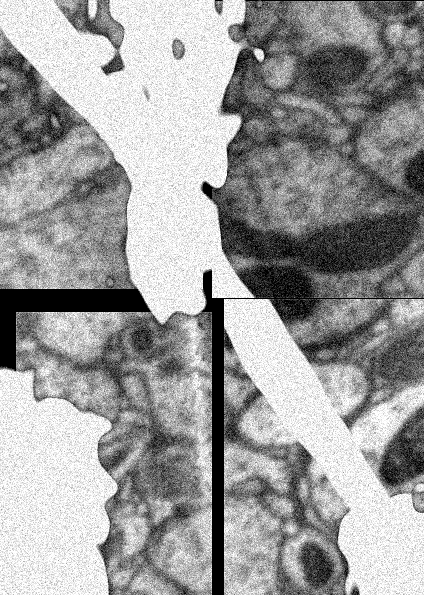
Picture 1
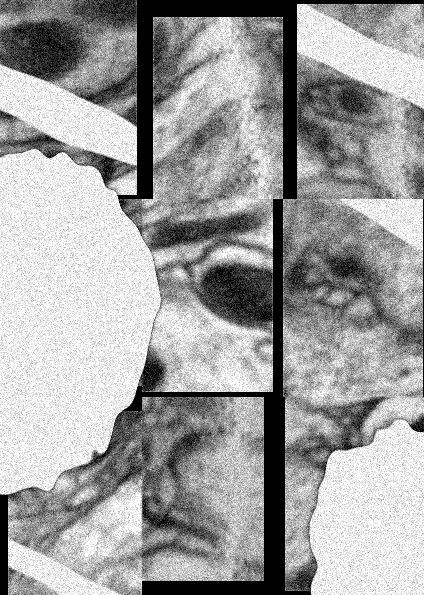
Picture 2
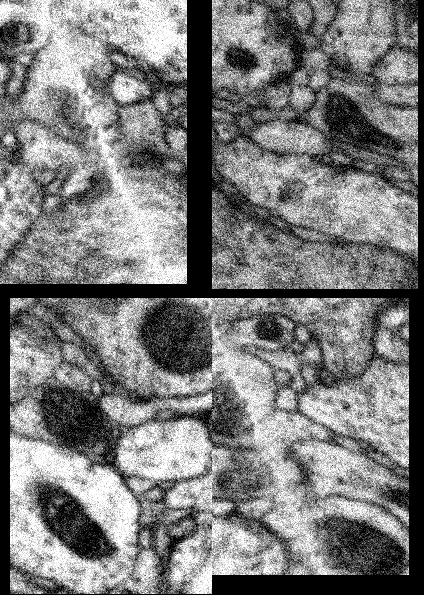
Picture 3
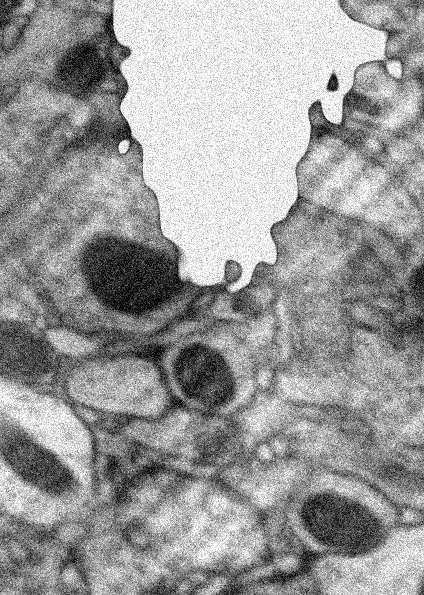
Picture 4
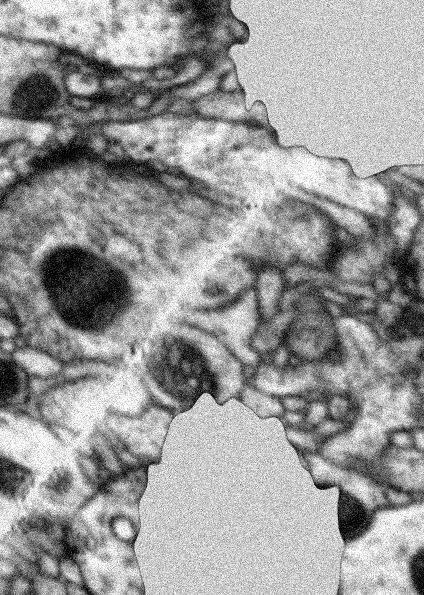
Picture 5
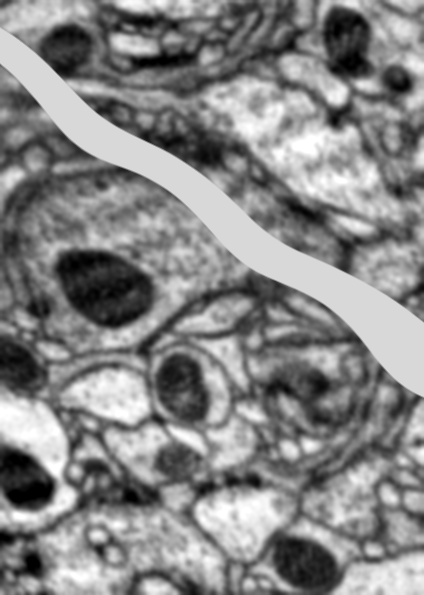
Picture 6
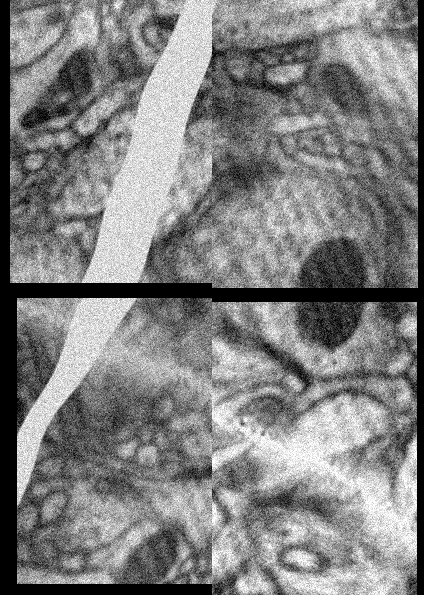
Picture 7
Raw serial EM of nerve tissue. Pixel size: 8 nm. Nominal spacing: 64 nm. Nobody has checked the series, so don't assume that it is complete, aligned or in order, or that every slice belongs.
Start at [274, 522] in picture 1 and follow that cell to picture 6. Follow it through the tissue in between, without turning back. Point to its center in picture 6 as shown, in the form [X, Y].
[168, 544]

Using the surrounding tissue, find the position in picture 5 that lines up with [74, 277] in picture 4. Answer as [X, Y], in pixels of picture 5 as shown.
[38, 293]

